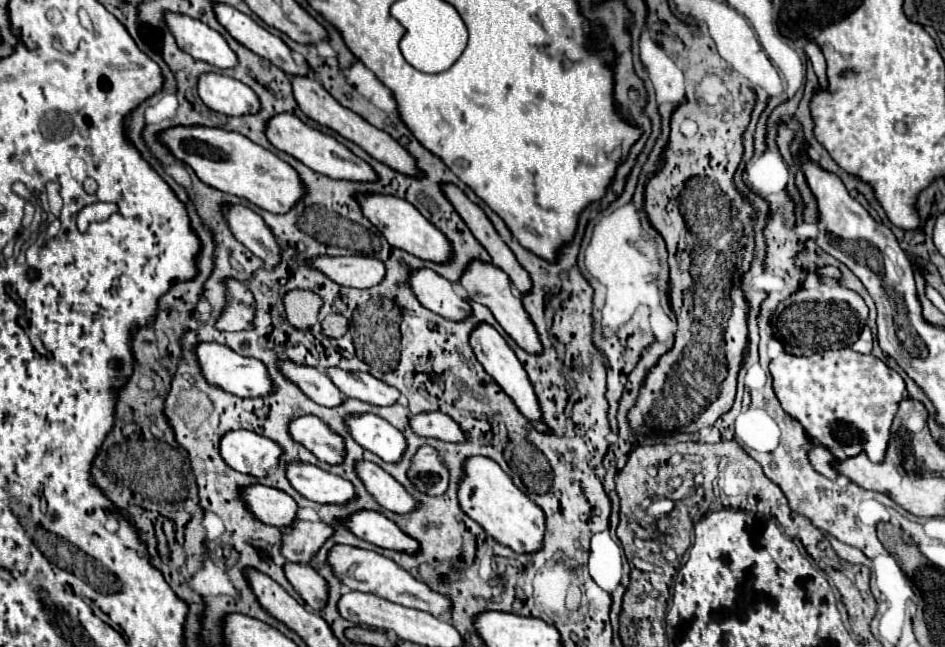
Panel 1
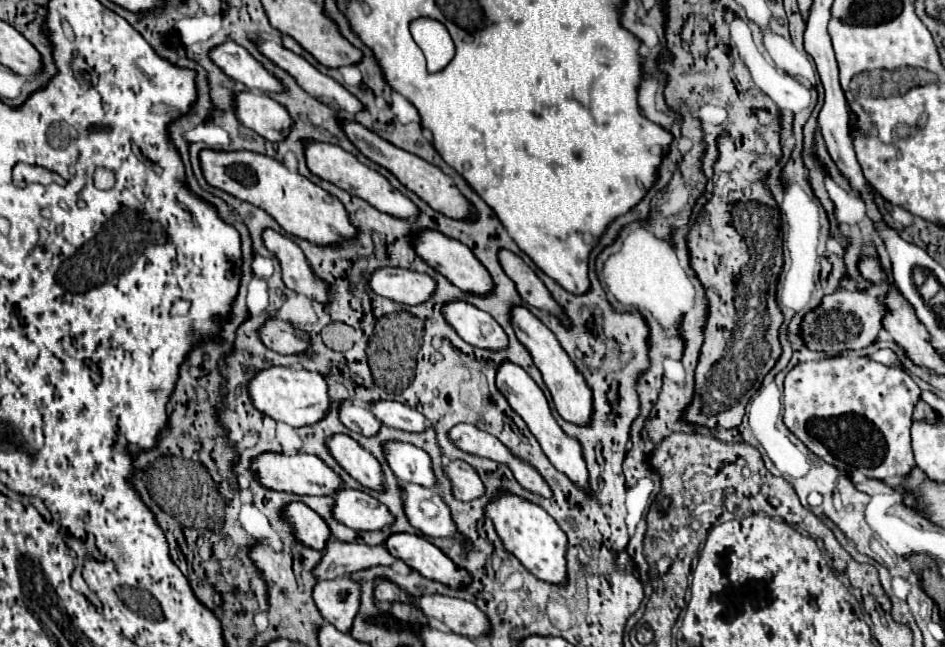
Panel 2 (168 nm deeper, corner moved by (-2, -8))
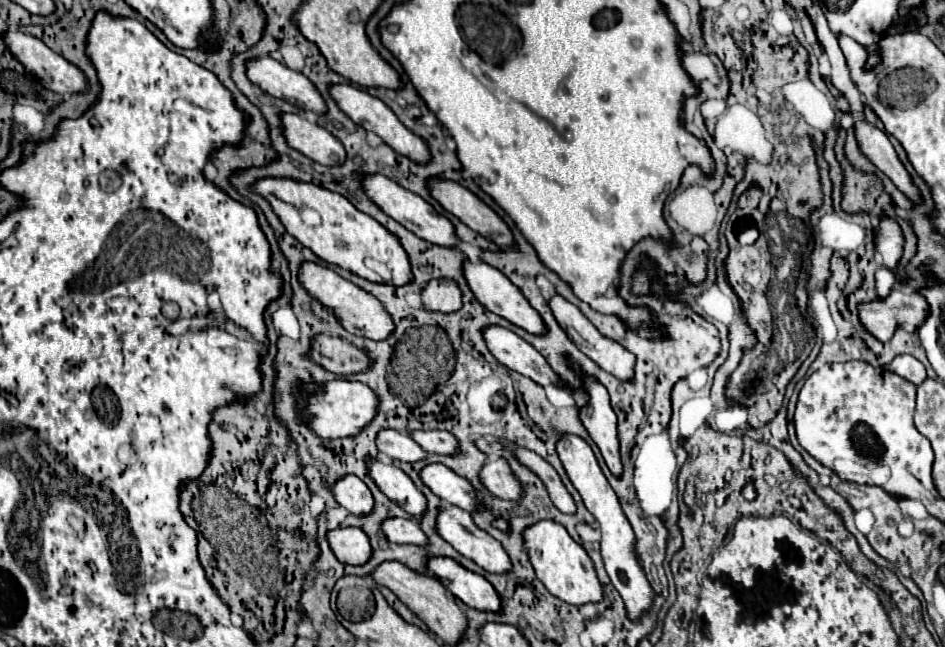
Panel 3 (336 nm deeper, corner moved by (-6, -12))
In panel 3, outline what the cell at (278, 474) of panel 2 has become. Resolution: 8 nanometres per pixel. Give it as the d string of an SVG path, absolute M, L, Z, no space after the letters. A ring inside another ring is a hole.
M345 476L339 482L335 482L333 494L335 494L337 502L353 516L371 514L371 510L375 506L371 490L357 476Z

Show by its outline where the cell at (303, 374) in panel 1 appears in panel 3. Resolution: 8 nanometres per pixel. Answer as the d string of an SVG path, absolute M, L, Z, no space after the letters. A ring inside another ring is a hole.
M383 430L377 442L383 454L399 462L419 462L427 458L427 452L409 434L395 434L395 430Z

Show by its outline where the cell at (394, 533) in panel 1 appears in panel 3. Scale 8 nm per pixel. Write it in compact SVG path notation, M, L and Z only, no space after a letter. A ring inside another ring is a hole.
M431 558L431 562L427 562L427 572L447 586L447 590L469 608L481 612L501 610L501 596L491 586L491 582L475 572L463 570L463 566L451 562L451 558Z

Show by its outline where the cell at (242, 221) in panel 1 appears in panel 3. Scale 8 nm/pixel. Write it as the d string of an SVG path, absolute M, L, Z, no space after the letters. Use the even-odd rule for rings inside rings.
M305 262L301 266L299 282L305 286L305 290L313 298L317 298L329 310L333 310L335 316L341 320L343 328L349 330L351 334L357 334L357 336L363 336L363 338L371 338L371 340L387 340L395 332L395 322L393 322L391 314L383 308L383 304L373 294L369 294L363 288L355 286L353 282L341 278L333 270L323 268L319 264L313 264L313 262Z

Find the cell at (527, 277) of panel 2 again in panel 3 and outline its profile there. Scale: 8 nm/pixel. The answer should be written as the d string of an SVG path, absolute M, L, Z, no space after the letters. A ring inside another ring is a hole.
M555 296L553 300L549 300L549 306L551 306L551 310L553 310L553 314L555 314L557 322L559 322L559 326L567 332L567 336L575 342L575 346L577 346L583 354L587 354L591 360L595 360L605 372L613 374L615 378L625 380L625 382L631 382L631 380L633 380L633 376L635 376L635 354L631 354L627 348L623 348L623 346L617 344L615 340L603 336L603 334L581 314L581 310L579 310L577 306L573 306L571 302L567 302L565 298Z

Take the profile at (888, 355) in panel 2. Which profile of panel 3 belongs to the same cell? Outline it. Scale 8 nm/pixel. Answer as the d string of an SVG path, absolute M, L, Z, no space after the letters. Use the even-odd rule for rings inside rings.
M907 354L897 356L897 358L889 364L889 370L895 372L895 374L899 374L899 376L903 376L903 378L907 378L907 380L913 380L915 386L917 386L919 382L923 382L923 378L927 378L923 364L921 364L919 360L915 360L913 356L907 356Z

